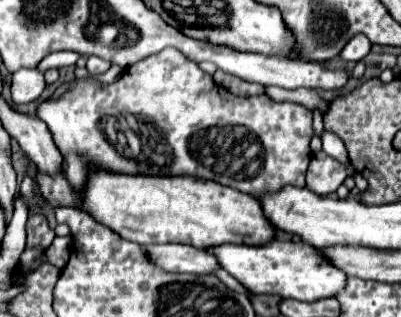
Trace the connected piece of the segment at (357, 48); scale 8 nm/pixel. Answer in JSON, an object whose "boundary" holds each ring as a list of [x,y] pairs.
{"boundary":[[[354,35],[340,51],[340,57],[344,61],[362,61],[370,53],[370,49],[372,49],[372,43],[368,41],[366,35]]]}

